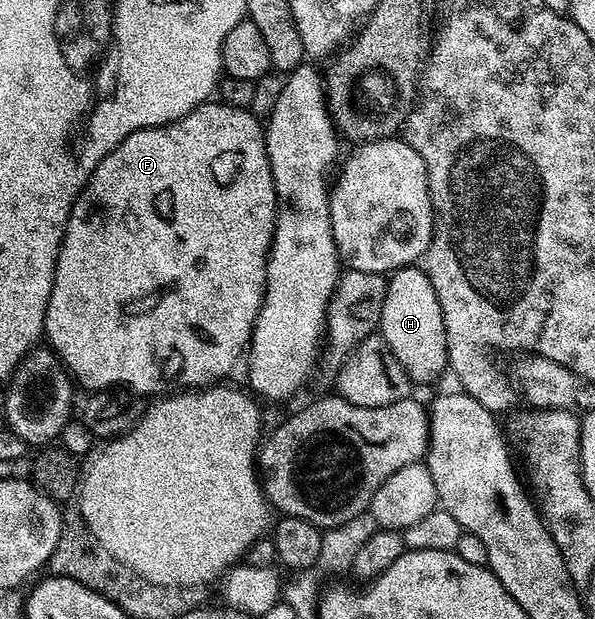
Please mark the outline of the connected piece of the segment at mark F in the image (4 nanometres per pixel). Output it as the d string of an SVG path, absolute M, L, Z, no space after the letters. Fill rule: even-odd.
M221 100L203 102L180 120L132 132L116 149L108 152L92 172L66 222L44 331L45 341L50 341L47 342L49 349L62 359L62 365L81 389L83 386L86 392L97 392L125 388L139 396L169 396L187 388L205 388L221 383L225 379L222 377L232 373L241 358L243 361L266 294L266 259L270 256L276 220L276 188L266 151L266 132L263 123L257 122L252 115L250 110L232 108Z

